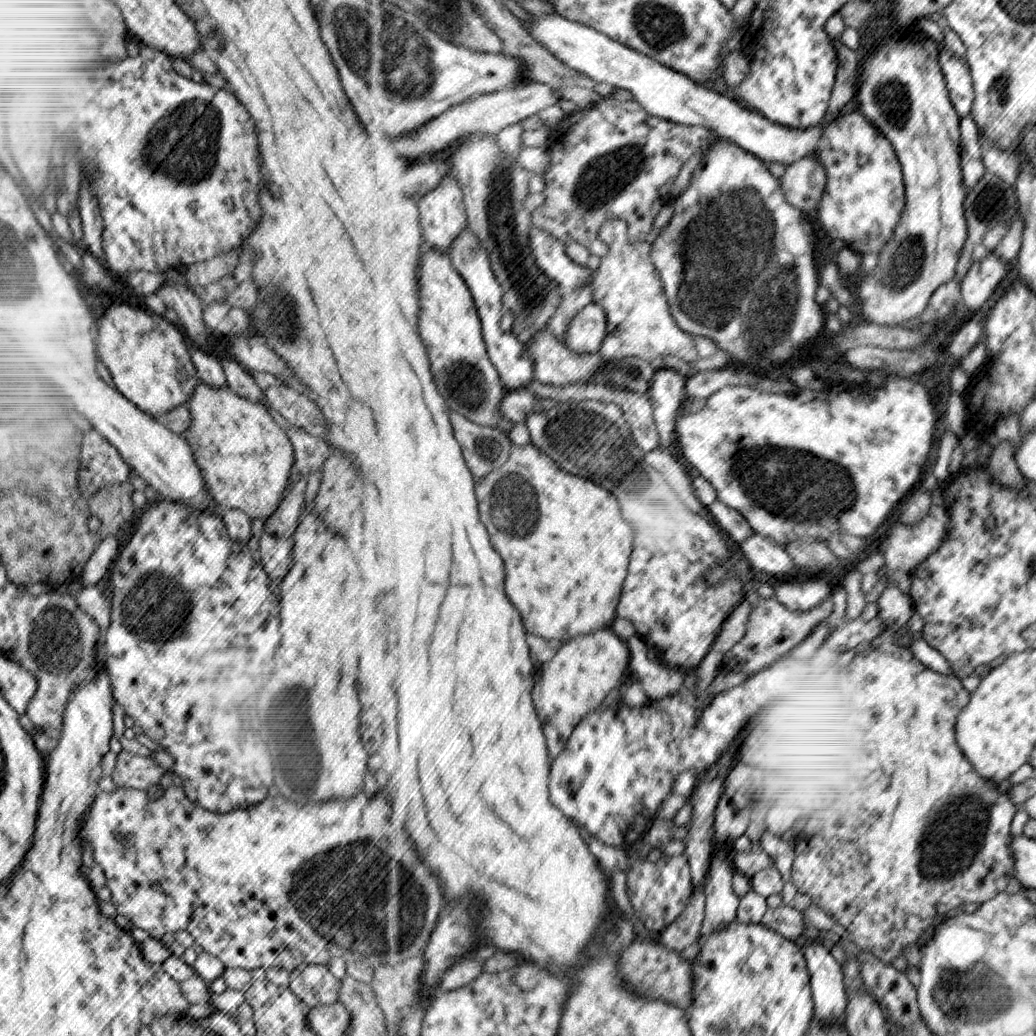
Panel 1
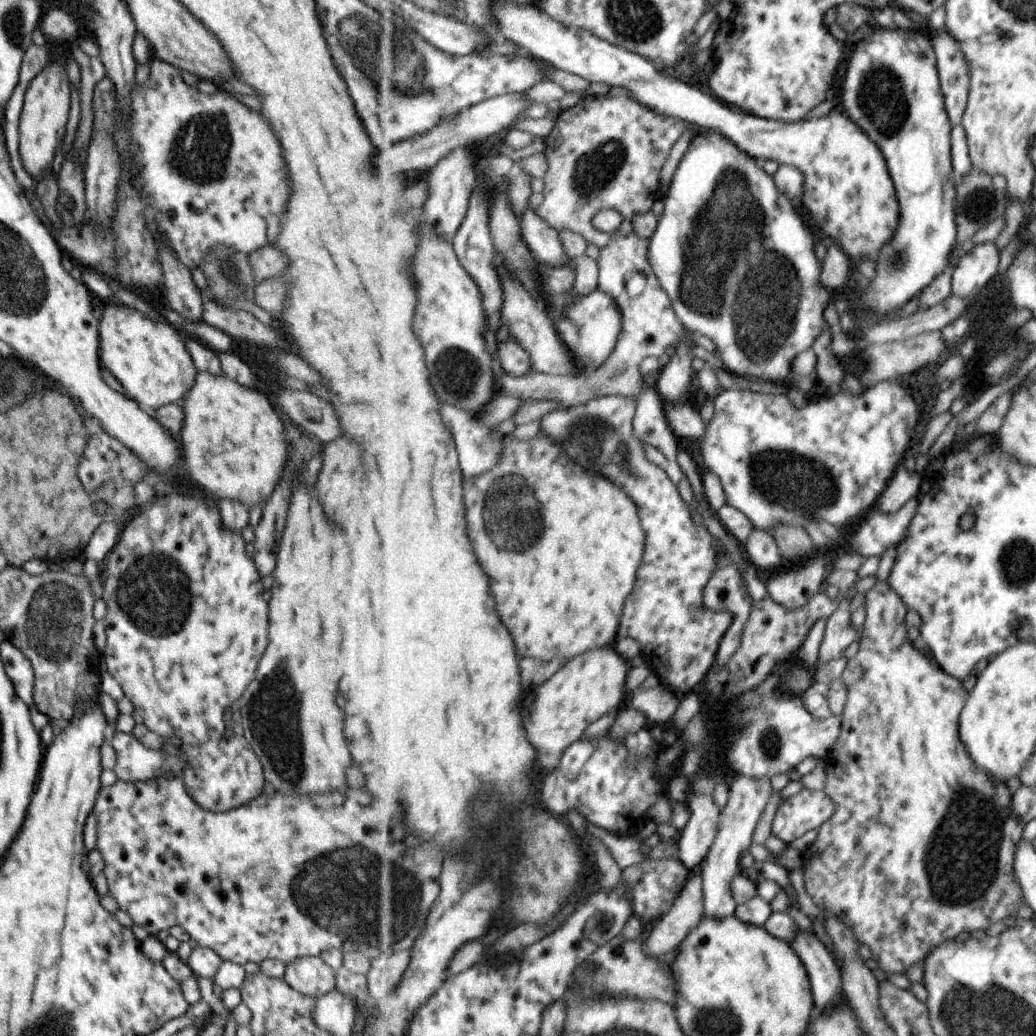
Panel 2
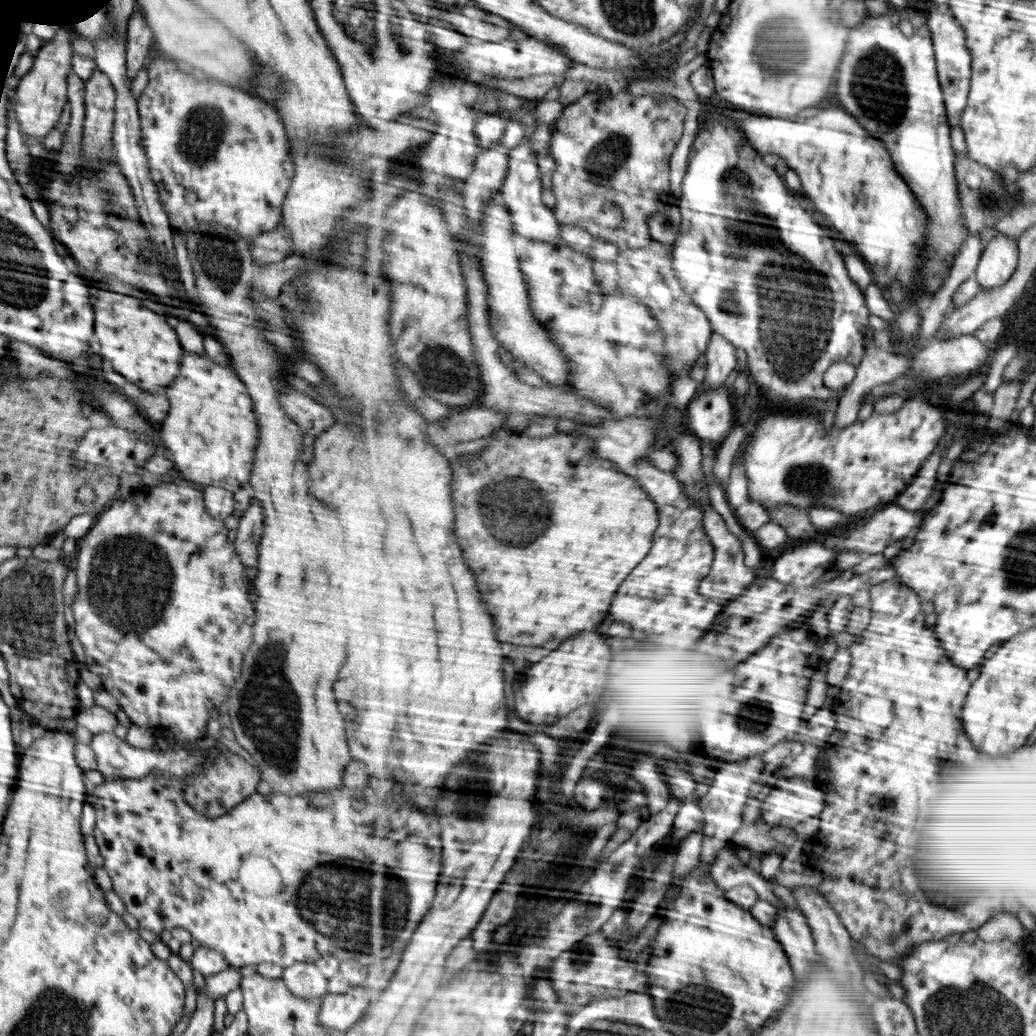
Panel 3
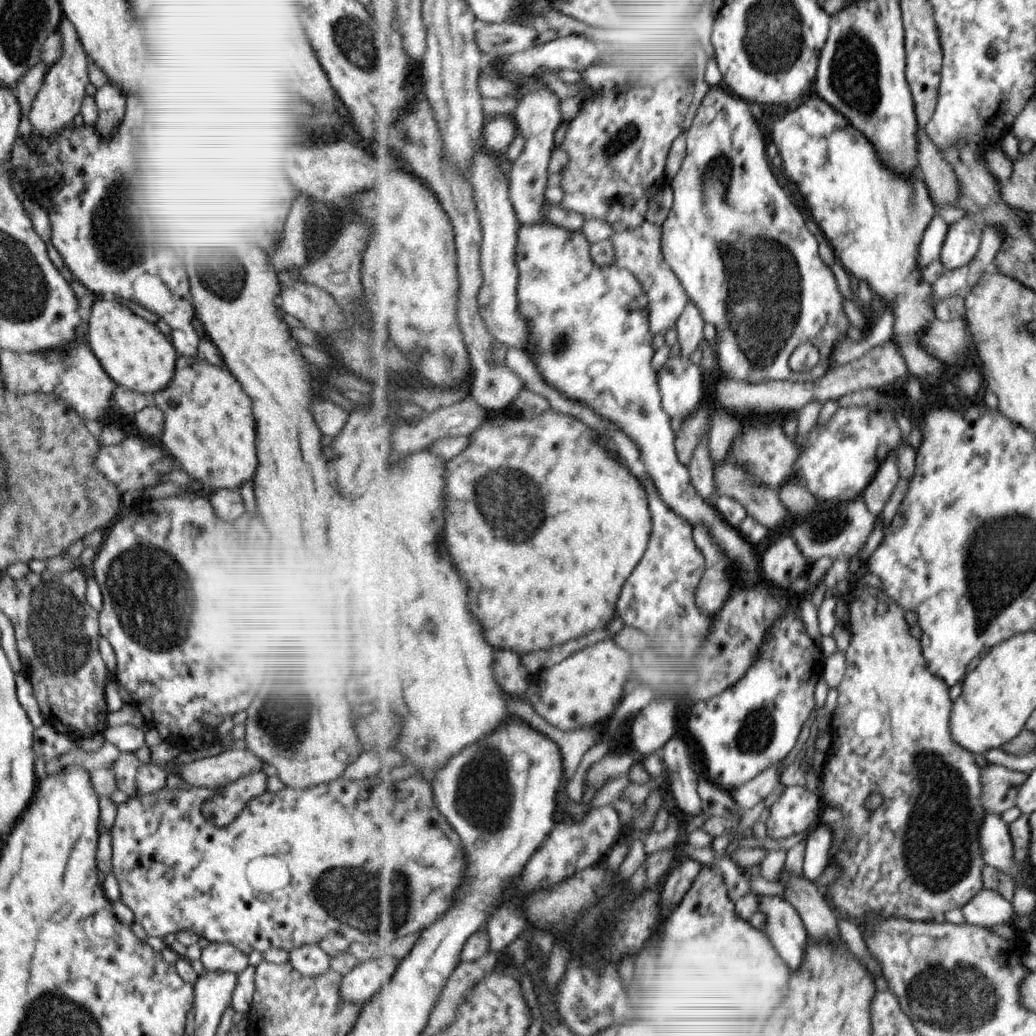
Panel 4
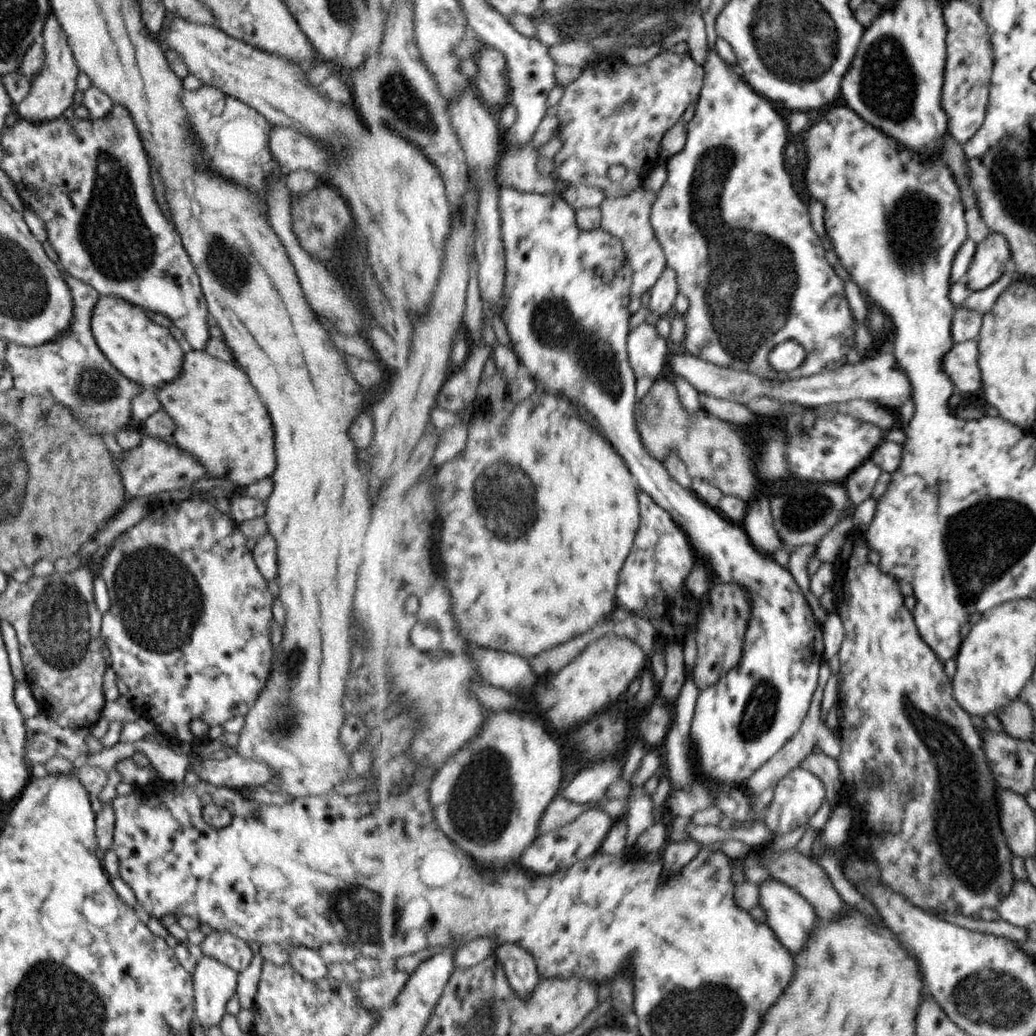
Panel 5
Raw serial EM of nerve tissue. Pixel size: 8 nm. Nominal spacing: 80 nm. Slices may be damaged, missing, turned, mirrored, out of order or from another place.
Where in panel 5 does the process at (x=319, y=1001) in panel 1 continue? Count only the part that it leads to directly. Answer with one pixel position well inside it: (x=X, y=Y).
(x=308, y=963)

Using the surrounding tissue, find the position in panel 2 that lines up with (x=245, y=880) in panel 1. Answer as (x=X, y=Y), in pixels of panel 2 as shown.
(x=238, y=875)

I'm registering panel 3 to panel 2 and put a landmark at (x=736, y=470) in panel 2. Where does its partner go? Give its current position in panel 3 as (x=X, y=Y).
(x=764, y=475)

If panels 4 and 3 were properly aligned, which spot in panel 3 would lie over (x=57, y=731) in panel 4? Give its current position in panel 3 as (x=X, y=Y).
(x=33, y=713)

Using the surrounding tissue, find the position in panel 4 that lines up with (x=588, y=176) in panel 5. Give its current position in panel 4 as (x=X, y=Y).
(x=597, y=207)

